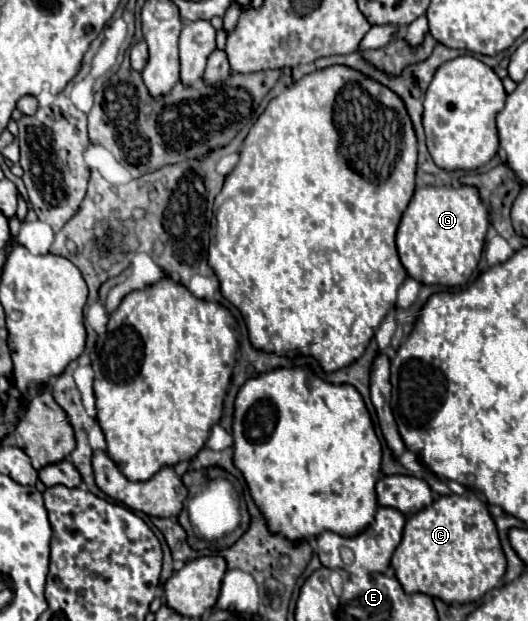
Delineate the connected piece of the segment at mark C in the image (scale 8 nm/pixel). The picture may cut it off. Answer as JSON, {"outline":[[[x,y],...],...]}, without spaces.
{"outline":[[[472,490],[466,494],[448,494],[440,496],[434,504],[410,516],[402,534],[402,542],[398,544],[392,556],[392,568],[396,572],[398,582],[402,584],[406,594],[426,594],[432,598],[440,598],[446,604],[466,604],[480,600],[488,590],[498,586],[500,578],[506,572],[506,558],[500,548],[496,524],[488,512],[486,502]]]}

